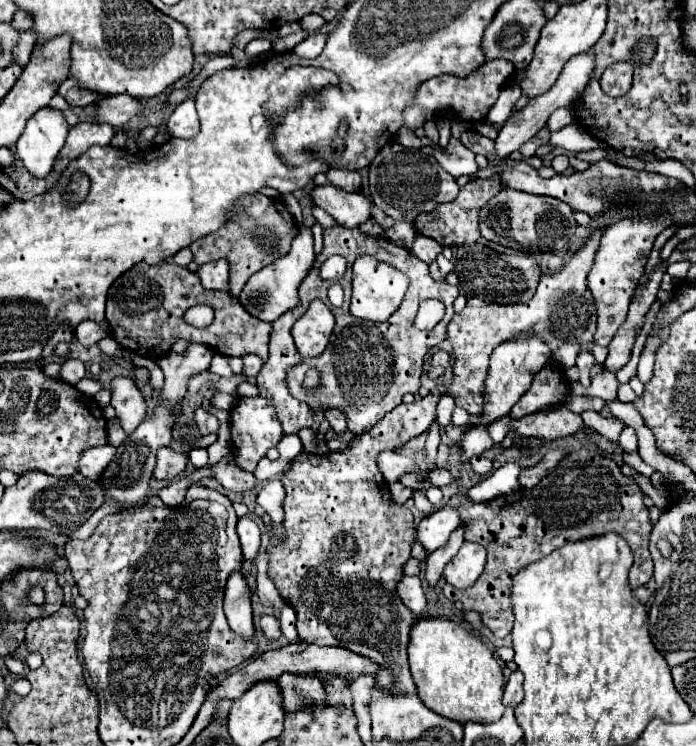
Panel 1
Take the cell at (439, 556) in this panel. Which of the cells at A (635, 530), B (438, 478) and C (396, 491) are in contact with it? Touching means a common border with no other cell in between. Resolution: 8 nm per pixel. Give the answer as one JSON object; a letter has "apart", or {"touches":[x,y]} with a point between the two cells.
{"A":{"touches":[464,532]},"B":"apart","C":"apart"}

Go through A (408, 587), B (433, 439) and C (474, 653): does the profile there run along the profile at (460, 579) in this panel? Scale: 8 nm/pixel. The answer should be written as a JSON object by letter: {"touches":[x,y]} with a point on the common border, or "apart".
{"A":"apart","B":"apart","C":"apart"}

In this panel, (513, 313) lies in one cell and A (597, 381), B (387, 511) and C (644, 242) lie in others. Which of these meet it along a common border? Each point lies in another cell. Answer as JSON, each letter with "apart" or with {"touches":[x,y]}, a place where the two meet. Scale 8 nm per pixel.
{"A":"apart","B":{"touches":[452,379]},"C":{"touches":[588,290]}}

